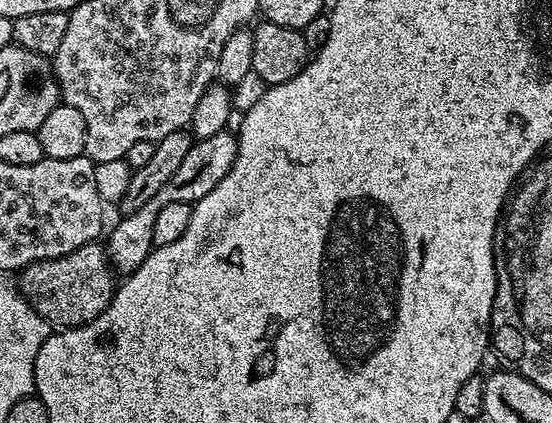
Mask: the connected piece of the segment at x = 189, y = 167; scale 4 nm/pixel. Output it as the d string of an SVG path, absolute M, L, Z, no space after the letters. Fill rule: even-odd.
M227 130L220 134L212 134L212 138L203 140L195 139L190 145L184 162L180 162L176 174L168 178L164 190L160 190L160 194L154 195L149 202L144 202L140 210L125 213L121 217L123 220L111 230L108 255L115 273L135 272L144 262L144 258L148 258L148 254L154 251L152 229L154 229L157 216L160 215L160 210L164 210L168 202L184 202L193 205L194 201L204 198L204 194L208 194L208 190L212 190L212 186L216 186L216 182L220 182L224 174L232 170L232 162L236 162L237 153L238 138L233 131Z

